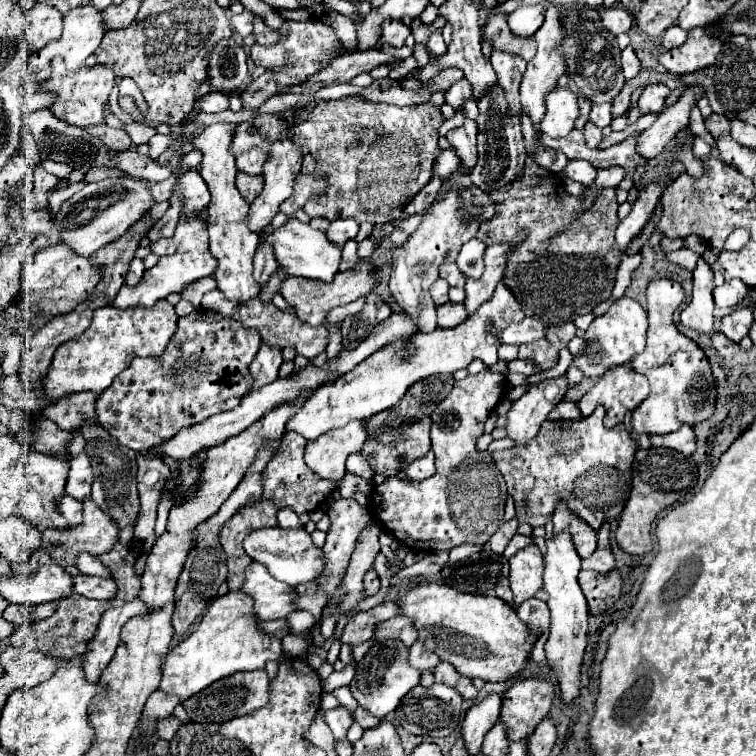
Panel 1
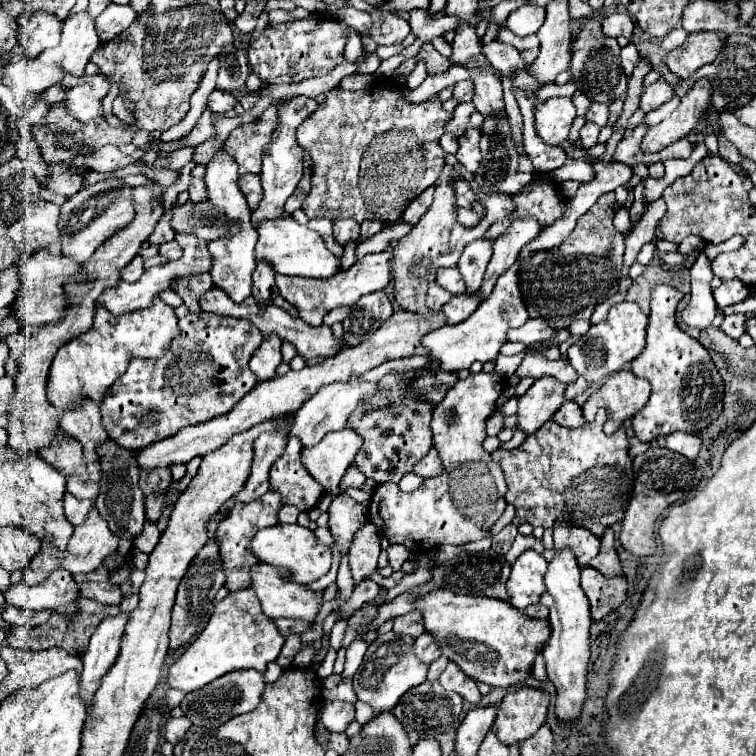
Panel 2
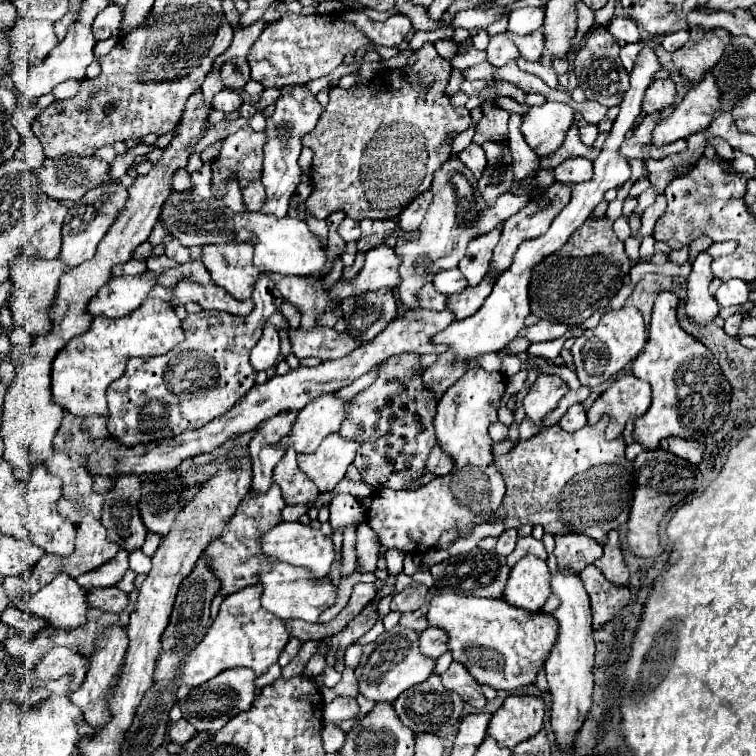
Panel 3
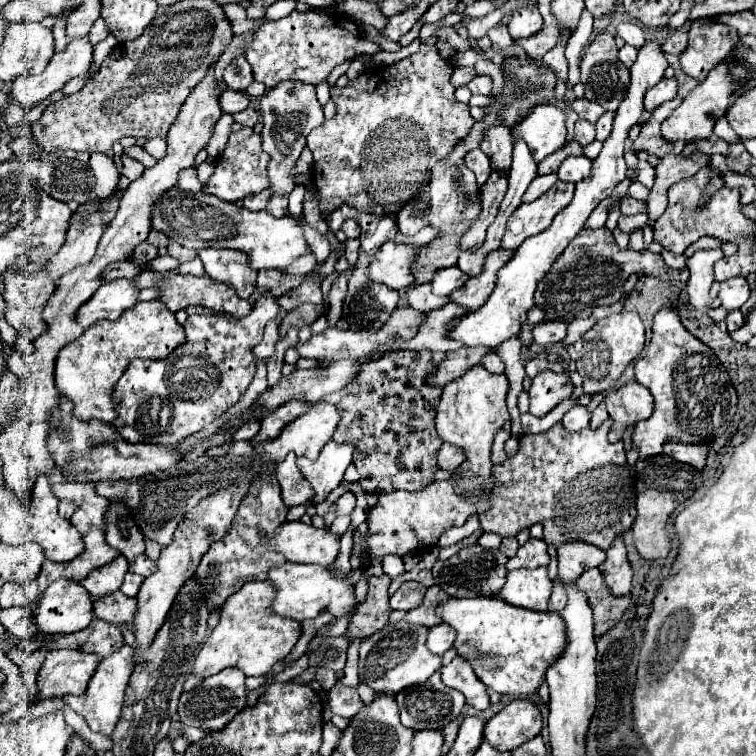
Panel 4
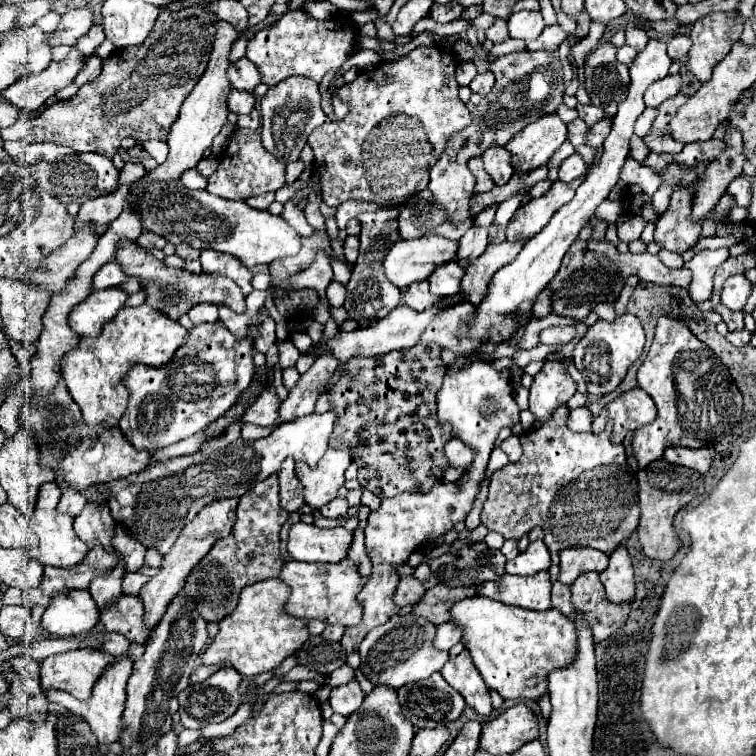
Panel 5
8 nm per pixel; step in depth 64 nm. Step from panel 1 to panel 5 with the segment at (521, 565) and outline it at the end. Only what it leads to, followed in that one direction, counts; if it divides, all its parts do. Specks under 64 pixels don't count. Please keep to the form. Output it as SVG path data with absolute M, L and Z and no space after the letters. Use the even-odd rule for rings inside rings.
M536 572L532 576L512 576L504 574L500 584L488 582L478 588L480 596L500 600L508 606L520 606L528 610L548 610L550 608L550 580L548 572Z

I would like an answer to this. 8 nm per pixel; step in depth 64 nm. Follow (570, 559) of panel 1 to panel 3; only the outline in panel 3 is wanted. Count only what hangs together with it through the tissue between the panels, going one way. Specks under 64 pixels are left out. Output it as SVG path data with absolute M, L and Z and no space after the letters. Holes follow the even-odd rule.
M558 568L556 574L550 578L552 594L560 598L560 606L552 612L552 616L558 622L558 638L544 662L548 686L552 692L552 714L550 722L556 732L556 738L560 740L562 748L568 748L572 744L572 736L582 726L586 712L592 704L592 664L594 664L594 640L592 640L592 612L588 594L582 586L582 580L576 572L570 568Z

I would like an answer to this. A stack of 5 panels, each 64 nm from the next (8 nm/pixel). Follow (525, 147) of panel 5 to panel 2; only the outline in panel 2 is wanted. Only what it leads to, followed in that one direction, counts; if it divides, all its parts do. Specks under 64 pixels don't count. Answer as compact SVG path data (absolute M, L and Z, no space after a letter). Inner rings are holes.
M556 96L544 100L534 110L536 132L550 146L560 146L570 132L572 120L576 118L576 106L568 96Z

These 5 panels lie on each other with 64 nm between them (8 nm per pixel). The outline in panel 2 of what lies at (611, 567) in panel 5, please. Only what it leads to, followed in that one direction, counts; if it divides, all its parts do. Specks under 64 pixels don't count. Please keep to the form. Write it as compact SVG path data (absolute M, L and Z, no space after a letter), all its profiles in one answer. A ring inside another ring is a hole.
M612 528L604 530L604 536L600 538L602 546L600 546L600 554L596 558L592 558L588 562L588 566L596 568L598 572L602 572L604 576L622 576L622 568L620 568L620 560L614 548L614 532Z

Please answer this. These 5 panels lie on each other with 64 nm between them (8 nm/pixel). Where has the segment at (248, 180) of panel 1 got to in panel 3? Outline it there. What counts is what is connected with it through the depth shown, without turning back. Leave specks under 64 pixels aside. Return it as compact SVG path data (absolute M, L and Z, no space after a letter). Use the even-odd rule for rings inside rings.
M260 180L248 182L248 186L242 190L242 194L244 194L244 202L246 202L248 212L258 212L260 206L262 206L262 202L264 202L264 198L266 198L264 186L262 186Z

